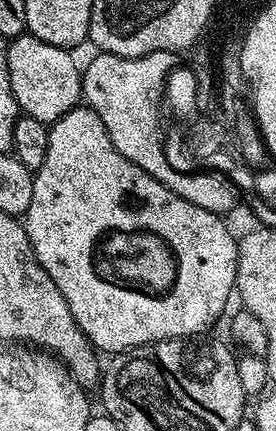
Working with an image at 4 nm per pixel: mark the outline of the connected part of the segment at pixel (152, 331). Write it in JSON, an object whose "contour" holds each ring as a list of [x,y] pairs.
{"contour":[[[78,107],[49,125],[47,159],[35,170],[31,207],[23,215],[25,233],[37,261],[63,291],[75,323],[94,349],[116,355],[136,345],[169,341],[173,337],[196,338],[217,321],[237,283],[238,238],[225,226],[224,216],[187,203],[175,191],[151,179],[115,151],[107,127],[88,107]]]}

